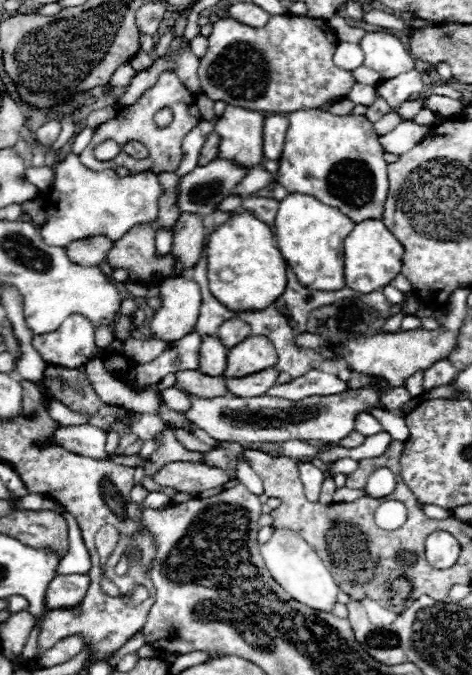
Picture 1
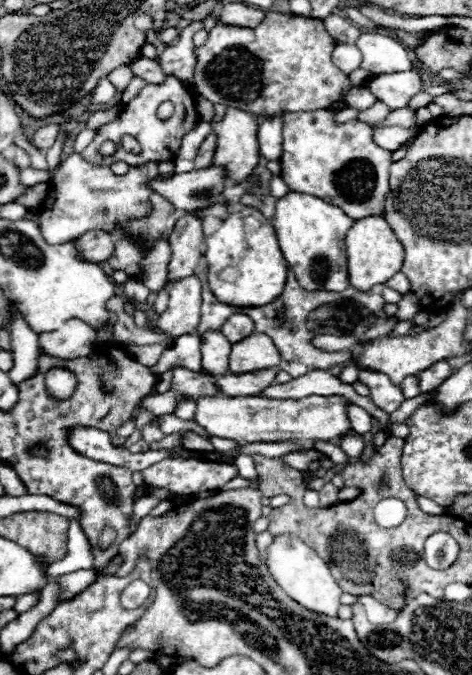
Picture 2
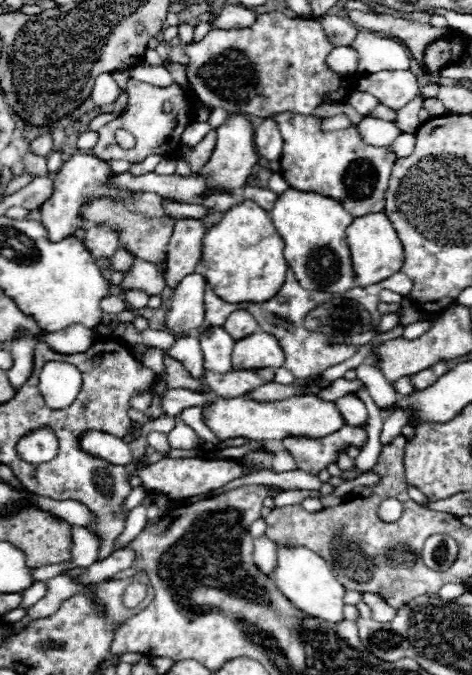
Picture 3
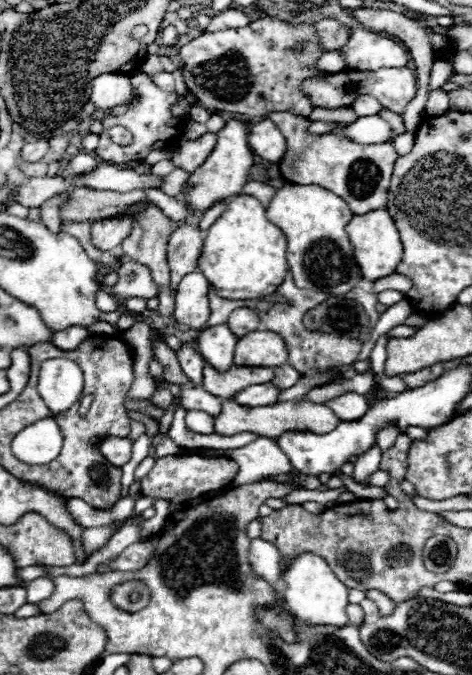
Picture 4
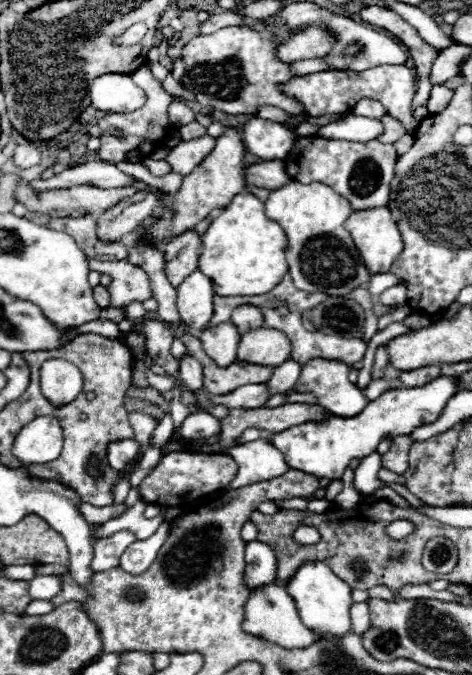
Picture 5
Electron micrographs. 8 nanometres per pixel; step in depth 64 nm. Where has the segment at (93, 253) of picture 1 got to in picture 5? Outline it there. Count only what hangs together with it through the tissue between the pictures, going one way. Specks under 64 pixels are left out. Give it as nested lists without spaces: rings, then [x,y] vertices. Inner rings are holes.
[[[140,190],[136,196],[126,198],[114,208],[100,214],[98,228],[96,228],[98,238],[106,242],[122,240],[124,236],[132,234],[144,222],[144,218],[150,216],[150,212],[156,206],[158,206],[156,196]]]

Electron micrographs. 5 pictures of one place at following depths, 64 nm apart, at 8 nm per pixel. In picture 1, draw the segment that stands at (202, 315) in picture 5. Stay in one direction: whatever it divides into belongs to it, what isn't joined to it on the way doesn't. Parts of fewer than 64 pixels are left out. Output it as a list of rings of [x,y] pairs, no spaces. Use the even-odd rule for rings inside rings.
[[[188,278],[164,280],[160,284],[160,298],[162,306],[150,320],[154,338],[162,342],[174,342],[194,332],[198,310],[202,304],[198,284]]]

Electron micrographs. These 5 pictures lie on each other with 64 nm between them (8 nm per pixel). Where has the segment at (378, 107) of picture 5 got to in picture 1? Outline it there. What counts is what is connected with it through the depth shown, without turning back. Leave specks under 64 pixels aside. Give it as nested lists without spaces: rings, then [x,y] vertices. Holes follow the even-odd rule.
[[[354,84],[352,90],[346,94],[346,98],[354,104],[362,104],[362,106],[370,106],[376,100],[376,88],[372,86],[364,86],[364,84]]]

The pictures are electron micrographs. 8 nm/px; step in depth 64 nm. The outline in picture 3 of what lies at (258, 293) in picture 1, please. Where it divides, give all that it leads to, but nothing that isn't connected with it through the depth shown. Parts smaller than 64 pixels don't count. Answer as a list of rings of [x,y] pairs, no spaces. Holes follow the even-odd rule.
[[[252,200],[230,208],[218,226],[204,236],[202,262],[208,264],[204,278],[226,302],[264,302],[282,288],[288,264],[284,260],[284,242],[278,236],[270,216]]]

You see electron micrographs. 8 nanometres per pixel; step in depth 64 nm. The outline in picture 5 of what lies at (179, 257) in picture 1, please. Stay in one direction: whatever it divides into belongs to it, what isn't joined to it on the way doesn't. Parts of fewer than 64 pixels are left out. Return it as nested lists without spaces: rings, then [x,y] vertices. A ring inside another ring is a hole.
[[[194,228],[180,236],[174,236],[164,246],[164,258],[168,260],[166,274],[168,274],[168,280],[172,286],[182,284],[182,280],[188,274],[198,270],[200,246],[202,246],[202,238]]]

